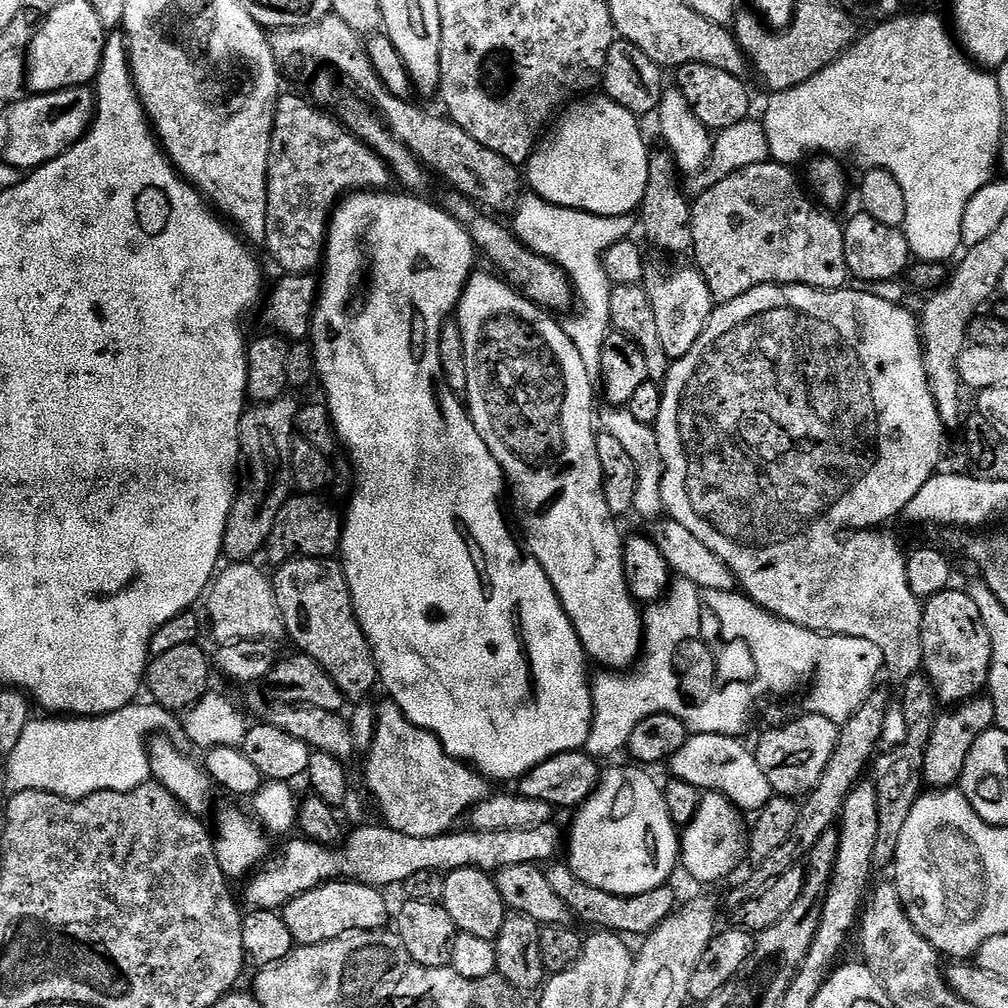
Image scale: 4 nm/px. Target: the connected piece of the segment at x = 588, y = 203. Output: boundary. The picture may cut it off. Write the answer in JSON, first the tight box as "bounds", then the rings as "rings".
{"bounds":[526,94,650,216],"rings":[[[592,94],[587,98],[580,98],[575,102],[569,103],[567,107],[563,109],[559,119],[547,129],[546,135],[537,143],[536,147],[532,149],[532,155],[528,157],[528,163],[526,165],[526,171],[528,171],[528,176],[526,172],[526,184],[527,187],[528,184],[532,187],[529,189],[531,189],[535,195],[541,196],[543,200],[547,200],[550,204],[557,204],[560,208],[575,208],[577,212],[589,212],[594,216],[632,216],[633,213],[635,213],[635,208],[637,211],[644,203],[644,195],[646,194],[646,186],[648,185],[648,177],[650,175],[648,144],[644,141],[643,134],[640,133],[641,121],[634,113],[630,110],[626,110],[622,106],[618,106],[618,102],[609,100],[607,95],[596,95],[597,94]]]}

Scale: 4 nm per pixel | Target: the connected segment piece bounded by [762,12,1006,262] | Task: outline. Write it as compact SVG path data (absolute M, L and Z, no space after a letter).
M924 12L921 16L912 15L916 14L906 14L901 18L877 23L875 25L877 28L873 32L868 32L865 36L863 33L847 52L842 53L832 65L826 66L809 81L785 92L769 95L768 105L764 108L764 116L762 115L762 123L768 139L769 157L777 164L797 166L796 164L802 163L801 165L803 165L805 161L817 154L849 152L861 164L861 169L881 168L883 172L891 174L898 182L906 202L906 218L902 225L902 231L908 238L911 255L920 262L948 262L948 259L956 251L958 251L957 253L961 251L964 235L962 214L966 210L970 198L974 198L974 194L978 194L978 190L982 190L987 184L993 183L992 171L997 171L1000 155L1000 136L1006 131L1006 125L1004 125L1006 113L1002 110L1002 94L996 76L991 71L977 66L965 55L959 43L954 39L949 25L948 28L944 25L943 18L935 16L932 12Z

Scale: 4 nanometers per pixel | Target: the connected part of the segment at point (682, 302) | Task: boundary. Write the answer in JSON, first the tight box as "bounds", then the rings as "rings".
{"bounds":[650,266,714,362],"rings":[[[692,266],[670,273],[664,280],[664,289],[661,292],[651,293],[650,303],[662,348],[668,355],[669,361],[676,362],[691,352],[693,355],[706,330],[708,320],[712,317],[714,307],[712,291],[704,281],[702,273]]]}

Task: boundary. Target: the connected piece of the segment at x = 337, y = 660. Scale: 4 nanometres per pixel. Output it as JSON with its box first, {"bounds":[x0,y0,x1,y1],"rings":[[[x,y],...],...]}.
{"bounds":[278,559,378,701],"rings":[[[335,559],[290,560],[279,565],[278,572],[288,576],[278,584],[278,610],[283,613],[283,627],[299,651],[324,667],[326,674],[349,701],[364,700],[378,688],[378,669],[372,647],[356,616],[352,592],[344,569]]]}

